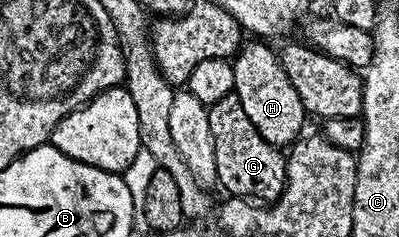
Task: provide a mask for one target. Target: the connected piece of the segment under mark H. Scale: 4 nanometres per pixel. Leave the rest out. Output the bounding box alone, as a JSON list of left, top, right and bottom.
[231,40,309,148]

